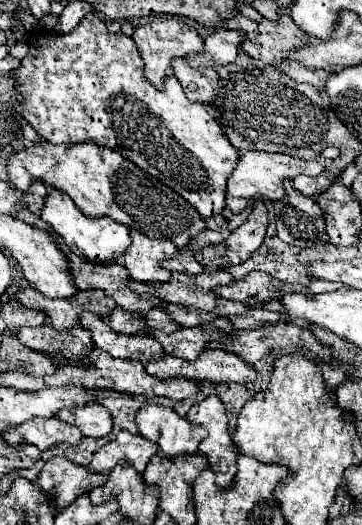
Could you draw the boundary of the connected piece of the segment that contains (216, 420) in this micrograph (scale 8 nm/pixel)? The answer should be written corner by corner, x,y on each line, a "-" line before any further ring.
207,396
197,402
189,412
187,420
197,426
207,428
207,438
199,444
199,452
207,456
209,468
217,476
219,486
229,486
237,474
237,458
235,446
231,446
231,430
229,416
219,396

